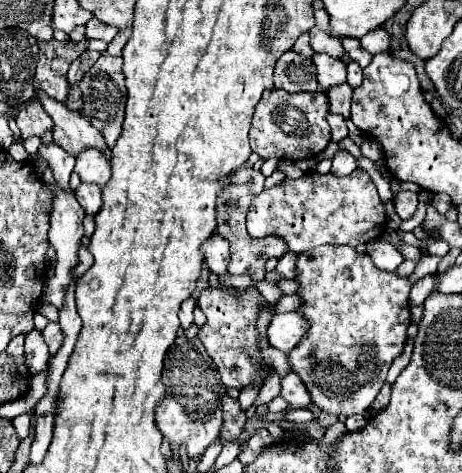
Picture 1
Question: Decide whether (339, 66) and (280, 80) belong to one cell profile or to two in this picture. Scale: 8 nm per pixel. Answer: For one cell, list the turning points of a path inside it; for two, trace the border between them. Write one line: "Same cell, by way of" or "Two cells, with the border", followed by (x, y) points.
Two cells, with the border (310, 57), (314, 65), (314, 70), (316, 70), (317, 81), (319, 82), (319, 85), (321, 85), (322, 90)

